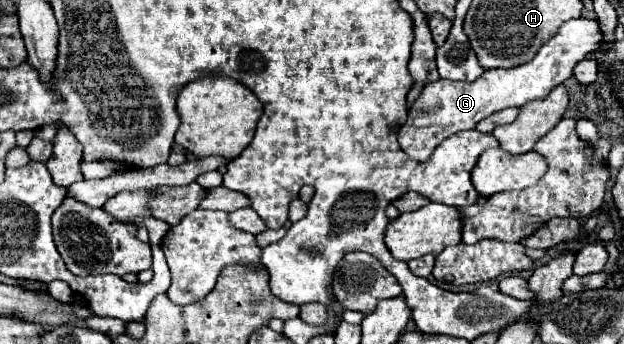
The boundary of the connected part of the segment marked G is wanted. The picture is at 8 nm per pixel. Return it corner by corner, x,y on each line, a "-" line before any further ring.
575,18
565,22
559,32
539,48
535,58
527,64
515,66
515,68
495,68
485,70
481,78
475,82
453,82
453,80
437,80
429,82
421,96
411,104
409,118
405,126
399,130
399,144
403,152
415,160
415,162
427,162
433,154
433,150
449,136
473,130
477,122
483,118
511,108
511,106
523,106
533,100
545,98
555,86
563,84
567,78
573,76
573,66
581,62
587,54
595,52
599,44
603,42
603,34
597,20
589,18

